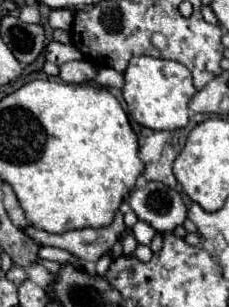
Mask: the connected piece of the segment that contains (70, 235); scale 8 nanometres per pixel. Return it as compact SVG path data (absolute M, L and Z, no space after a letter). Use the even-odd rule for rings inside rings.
M117 211L113 223L109 227L101 229L77 229L77 231L67 231L67 233L47 233L43 229L37 229L33 225L27 225L23 233L31 237L37 245L51 245L69 251L71 255L83 259L83 261L97 261L101 255L111 251L115 241L121 239L125 231L123 223L123 213Z

